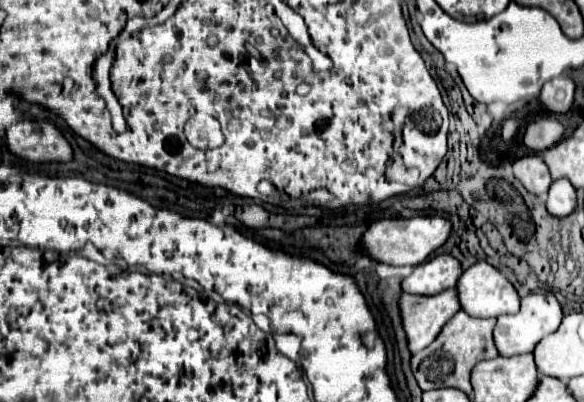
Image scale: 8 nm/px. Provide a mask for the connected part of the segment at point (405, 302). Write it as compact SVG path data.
M444 290L436 296L402 294L398 304L412 354L432 344L442 326L460 310L456 290Z

